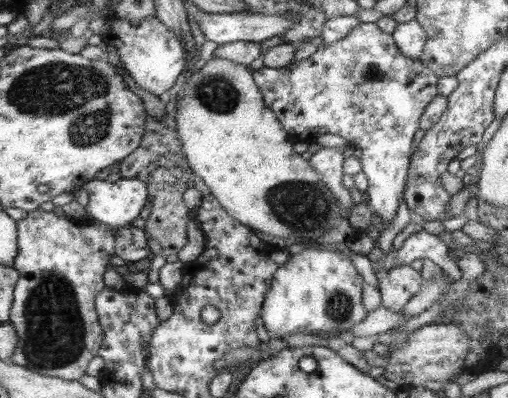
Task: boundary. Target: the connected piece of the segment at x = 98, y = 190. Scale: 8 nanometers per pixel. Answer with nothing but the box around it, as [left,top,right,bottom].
[82,178,150,227]

